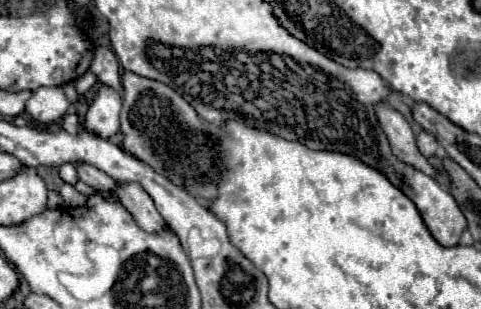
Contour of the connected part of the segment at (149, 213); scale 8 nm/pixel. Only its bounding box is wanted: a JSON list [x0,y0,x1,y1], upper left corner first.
[121,185,167,233]

